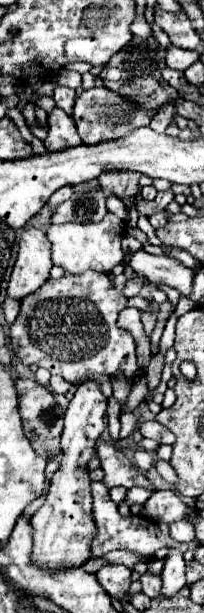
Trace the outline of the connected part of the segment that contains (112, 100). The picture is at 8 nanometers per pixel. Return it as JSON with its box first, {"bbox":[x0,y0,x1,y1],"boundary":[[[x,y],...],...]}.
{"bbox":[73,87,155,145],"boundary":[[[95,87],[95,89],[83,91],[77,97],[75,109],[73,109],[73,121],[77,125],[79,137],[87,145],[97,145],[101,141],[111,141],[111,139],[123,137],[125,133],[129,133],[135,127],[149,125],[153,115],[155,113],[141,113],[141,109],[137,109],[131,101],[125,101],[123,97],[119,97],[117,93],[111,93],[105,87]]]}

